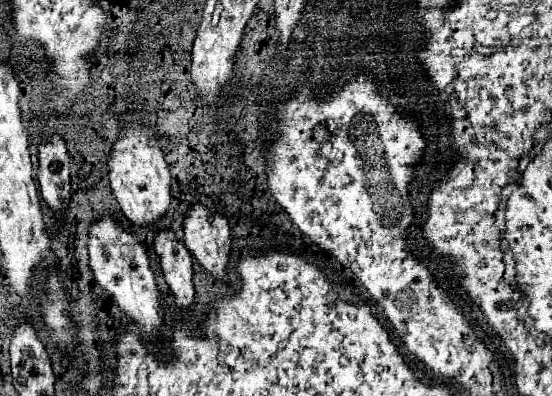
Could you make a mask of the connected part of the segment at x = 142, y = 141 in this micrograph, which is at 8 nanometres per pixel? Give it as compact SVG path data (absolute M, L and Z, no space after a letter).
M129 124L127 130L121 134L121 138L115 142L109 160L109 180L123 216L133 226L155 224L169 212L171 174L167 170L157 140L145 128L137 128L135 124Z

